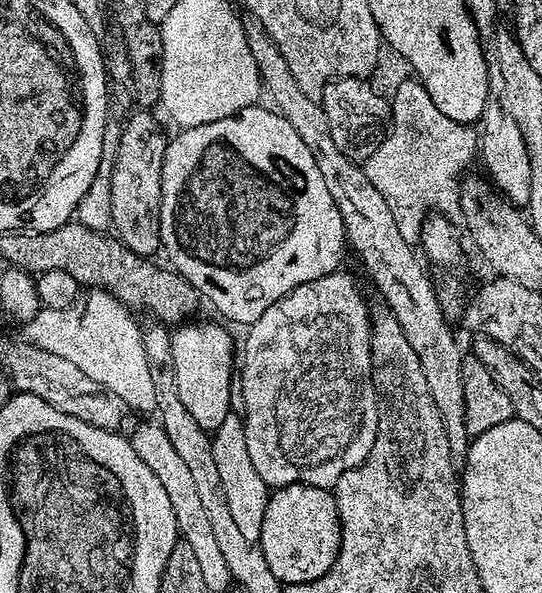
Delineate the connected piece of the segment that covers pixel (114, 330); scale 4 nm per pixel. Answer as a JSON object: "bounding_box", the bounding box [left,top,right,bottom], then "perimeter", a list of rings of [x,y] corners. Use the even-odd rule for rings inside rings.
{"bounding_box":[25,288,155,414],"perimeter":[[[92,288],[84,292],[70,309],[40,308],[37,316],[26,322],[25,337],[30,344],[70,361],[91,357],[85,361],[85,368],[96,386],[116,393],[128,410],[150,414],[155,407],[155,392],[149,375],[149,363],[145,363],[141,325],[131,317],[134,317],[132,310],[120,303],[112,293]],[[99,352],[108,353],[111,358],[99,365],[95,358]]]}

